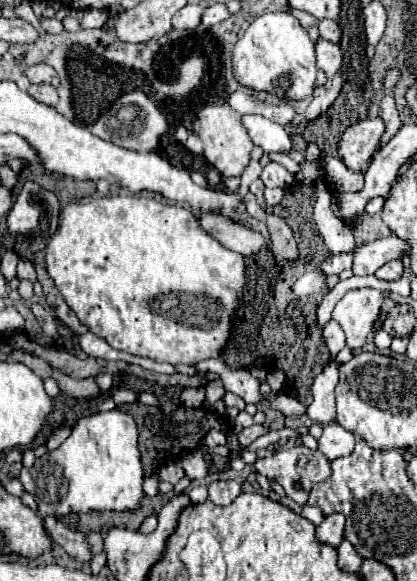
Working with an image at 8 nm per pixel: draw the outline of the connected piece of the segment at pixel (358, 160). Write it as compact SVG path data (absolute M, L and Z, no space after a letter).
M381 118L357 122L345 130L339 146L339 154L347 164L347 168L355 172L367 170L367 160L373 156L373 150L377 148L383 130L385 124Z

